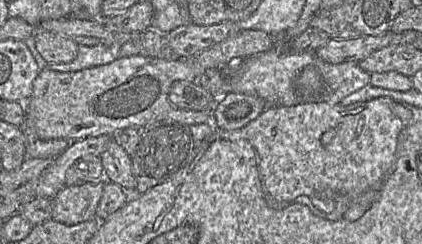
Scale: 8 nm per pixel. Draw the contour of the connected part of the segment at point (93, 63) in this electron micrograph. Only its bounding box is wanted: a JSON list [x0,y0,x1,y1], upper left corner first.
[45,44,120,72]

